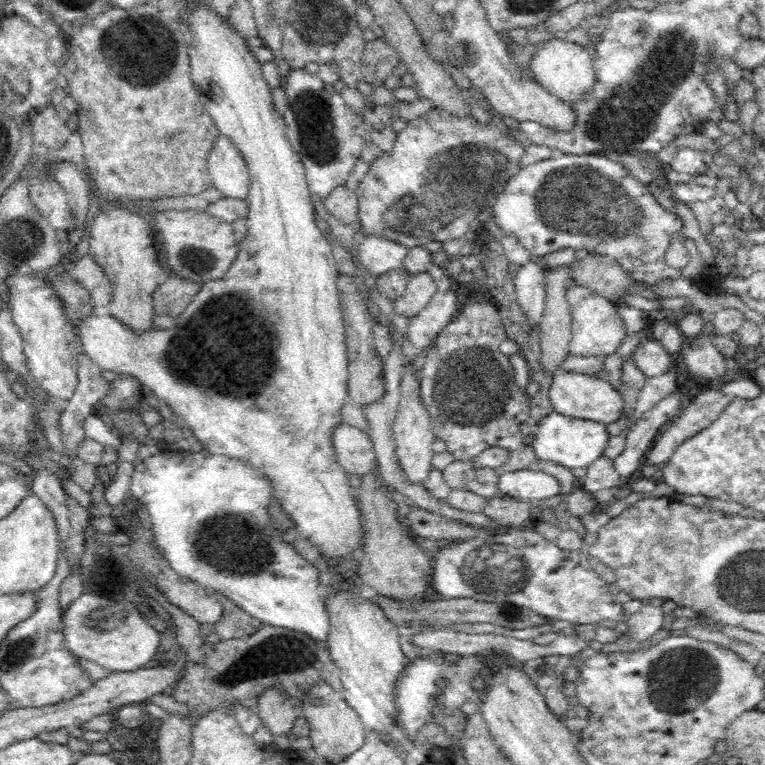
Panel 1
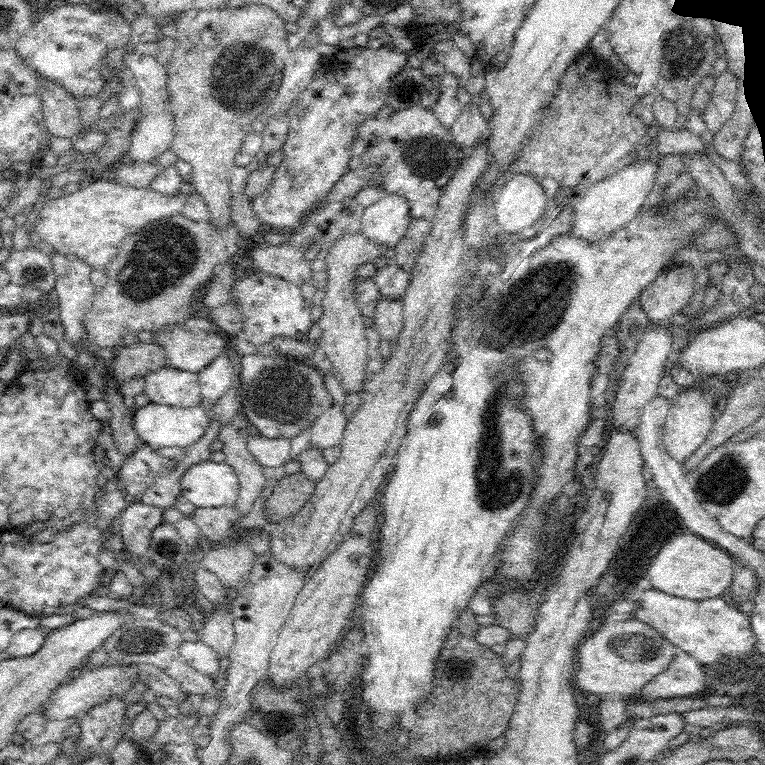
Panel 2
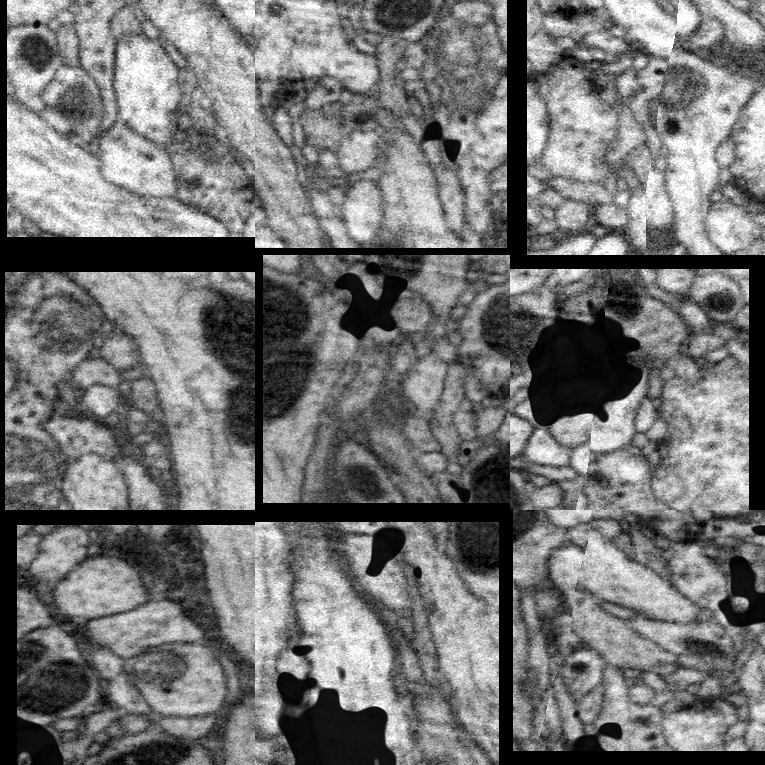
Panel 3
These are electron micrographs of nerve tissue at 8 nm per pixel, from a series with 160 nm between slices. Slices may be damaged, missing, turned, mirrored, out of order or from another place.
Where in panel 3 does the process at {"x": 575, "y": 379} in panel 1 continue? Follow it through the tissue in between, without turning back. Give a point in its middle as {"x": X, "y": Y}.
{"x": 574, "y": 426}

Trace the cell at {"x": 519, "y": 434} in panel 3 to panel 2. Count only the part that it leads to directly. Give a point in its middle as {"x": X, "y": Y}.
{"x": 281, "y": 397}

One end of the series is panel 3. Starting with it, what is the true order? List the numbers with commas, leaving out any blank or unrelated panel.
3, 2, 1

